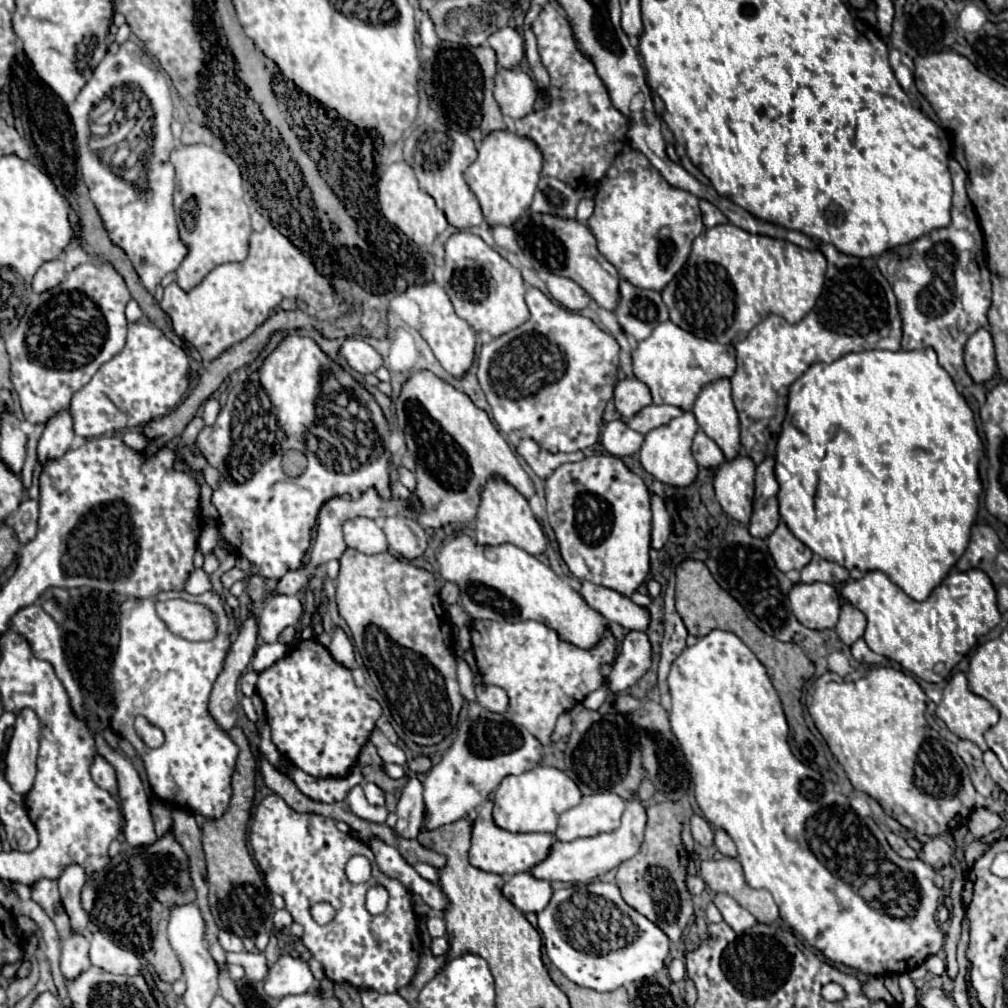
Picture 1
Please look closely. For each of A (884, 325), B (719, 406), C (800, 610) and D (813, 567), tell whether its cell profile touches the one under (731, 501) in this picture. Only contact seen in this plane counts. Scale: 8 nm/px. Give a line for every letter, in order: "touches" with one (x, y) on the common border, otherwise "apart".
A: touches (750, 457)
B: touches (735, 456)
C: apart
D: apart

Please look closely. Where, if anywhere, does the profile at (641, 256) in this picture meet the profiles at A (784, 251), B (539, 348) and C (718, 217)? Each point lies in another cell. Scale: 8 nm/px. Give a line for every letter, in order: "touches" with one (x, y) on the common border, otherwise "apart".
A: touches (686, 260)
B: apart
C: touches (701, 214)

